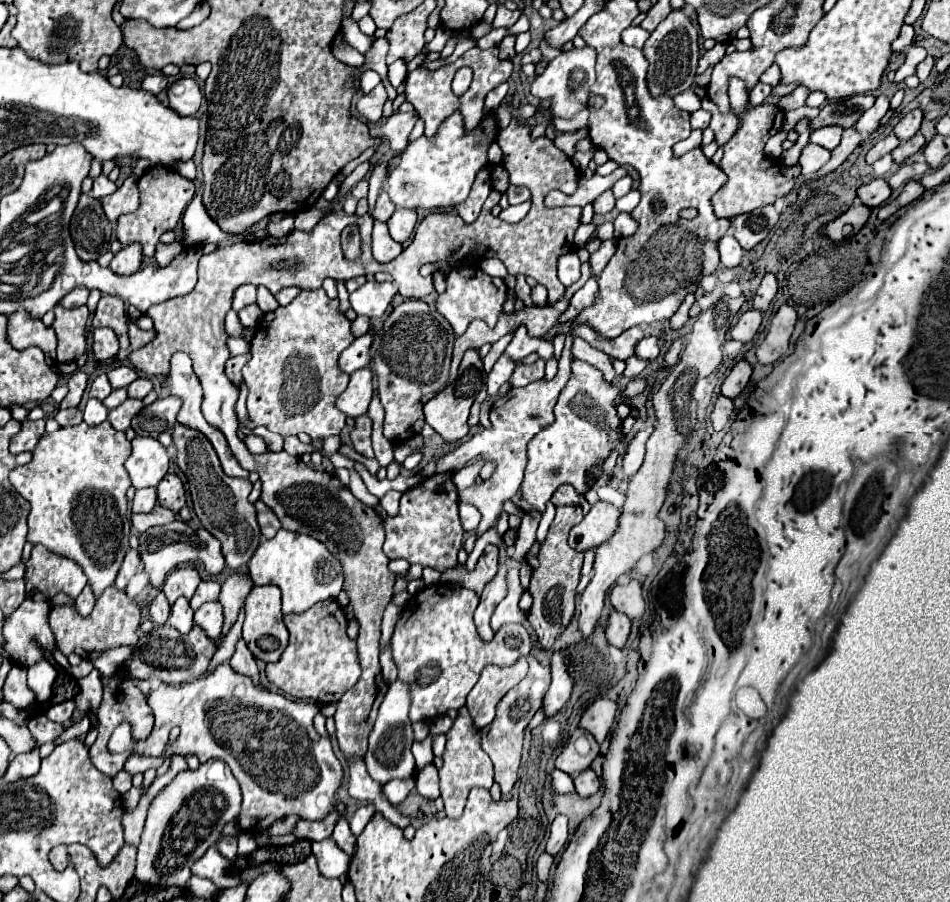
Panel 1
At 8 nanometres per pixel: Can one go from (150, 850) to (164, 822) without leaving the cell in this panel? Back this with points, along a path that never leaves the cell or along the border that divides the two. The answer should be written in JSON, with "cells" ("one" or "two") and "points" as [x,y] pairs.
{"cells":"one","points":[[156,839]]}

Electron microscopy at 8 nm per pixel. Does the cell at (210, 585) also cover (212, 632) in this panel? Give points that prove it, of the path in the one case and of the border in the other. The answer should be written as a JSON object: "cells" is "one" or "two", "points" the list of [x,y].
{"cells":"two","points":[[194,611],[197,611],[199,609],[199,606],[202,606],[205,602],[212,602],[218,600]]}

